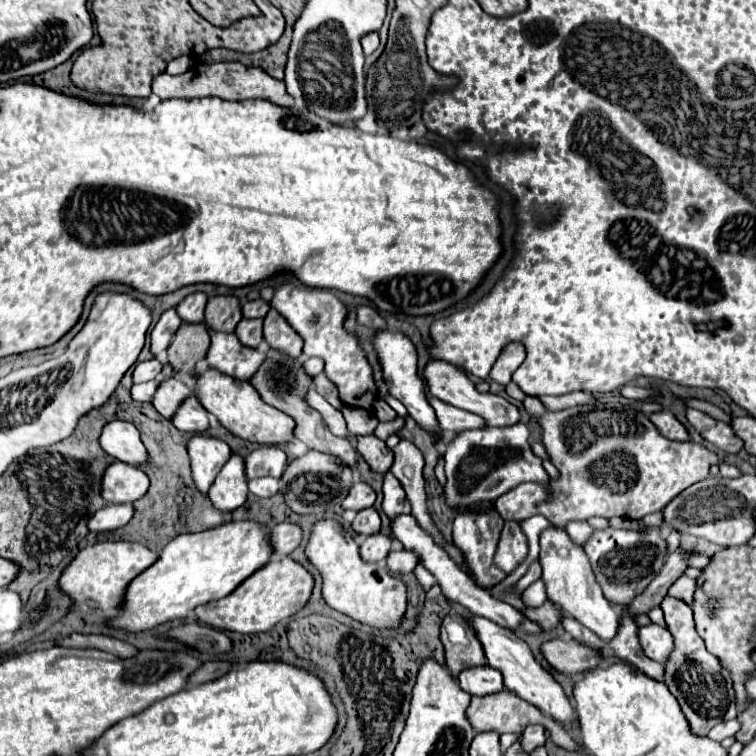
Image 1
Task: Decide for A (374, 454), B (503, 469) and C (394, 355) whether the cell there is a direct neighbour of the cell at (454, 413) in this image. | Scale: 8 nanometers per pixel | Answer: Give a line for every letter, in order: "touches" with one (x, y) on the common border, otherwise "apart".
A: apart
B: touches (467, 429)
C: touches (435, 415)

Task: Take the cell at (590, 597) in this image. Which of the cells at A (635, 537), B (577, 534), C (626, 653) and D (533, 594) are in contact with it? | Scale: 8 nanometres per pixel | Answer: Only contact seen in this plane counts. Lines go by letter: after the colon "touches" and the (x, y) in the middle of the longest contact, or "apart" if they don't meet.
A: touches (594, 575)
B: touches (571, 538)
C: touches (617, 629)
D: touches (545, 588)

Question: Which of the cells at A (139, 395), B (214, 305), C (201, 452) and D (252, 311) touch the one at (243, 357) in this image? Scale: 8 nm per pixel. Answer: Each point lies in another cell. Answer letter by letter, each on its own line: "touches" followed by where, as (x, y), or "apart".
A: apart
B: touches (222, 332)
C: apart
D: apart

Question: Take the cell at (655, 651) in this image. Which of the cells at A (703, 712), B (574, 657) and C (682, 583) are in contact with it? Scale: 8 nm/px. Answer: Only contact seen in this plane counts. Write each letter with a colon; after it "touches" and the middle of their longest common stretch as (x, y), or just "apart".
A: touches (672, 643)
B: apart
C: apart

